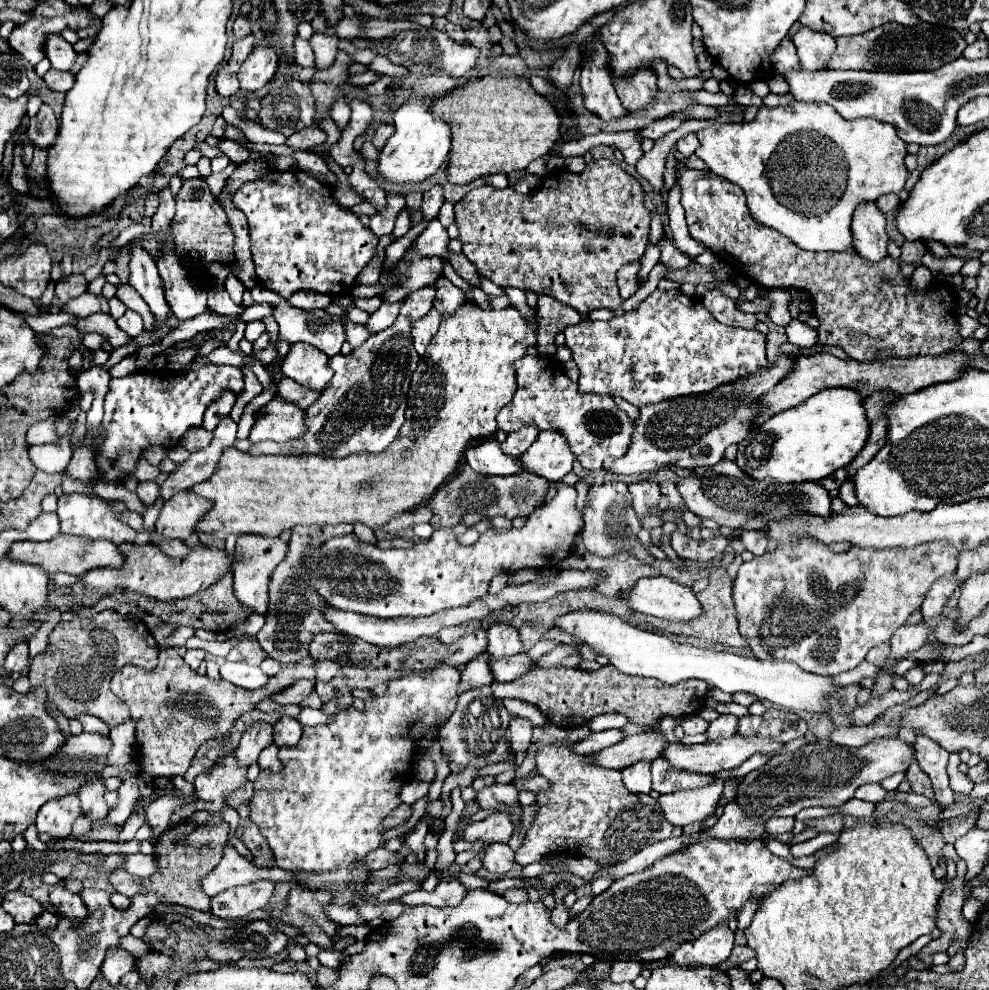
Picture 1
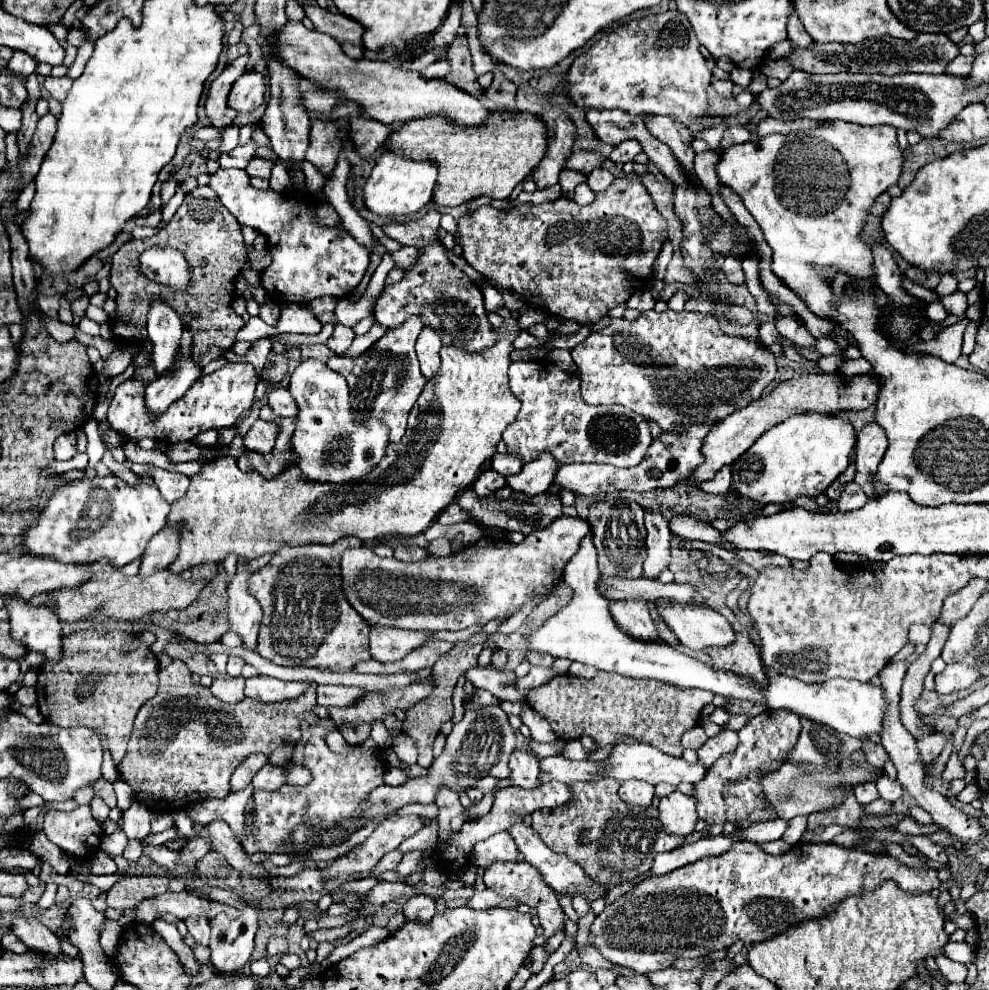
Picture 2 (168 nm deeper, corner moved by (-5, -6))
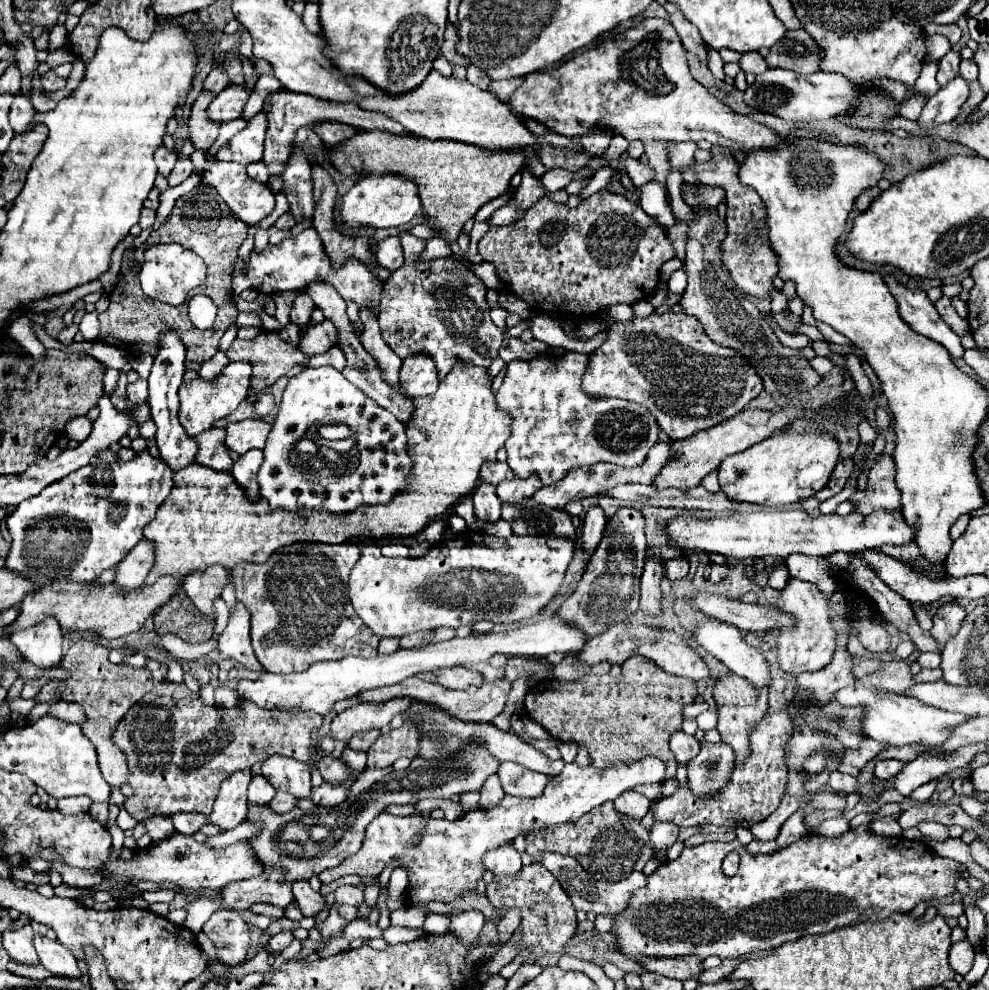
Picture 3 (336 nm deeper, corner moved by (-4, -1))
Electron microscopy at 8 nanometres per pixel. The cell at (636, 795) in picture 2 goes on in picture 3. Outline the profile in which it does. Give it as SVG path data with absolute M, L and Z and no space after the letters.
M627 791L623 793L623 797L615 799L615 809L617 813L631 817L631 819L643 819L647 815L651 801L647 801L647 797L643 797L641 793L635 791Z

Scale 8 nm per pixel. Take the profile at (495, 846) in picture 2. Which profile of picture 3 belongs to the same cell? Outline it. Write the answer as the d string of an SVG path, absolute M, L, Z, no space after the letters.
M503 845L499 849L493 849L483 857L483 863L493 875L517 875L521 871L521 855L515 851L513 845Z

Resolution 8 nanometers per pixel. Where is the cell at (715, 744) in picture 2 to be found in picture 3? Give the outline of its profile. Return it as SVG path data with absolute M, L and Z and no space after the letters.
M703 743L701 751L695 759L689 761L687 765L687 781L691 785L691 791L697 799L705 797L715 797L731 779L731 771L735 767L733 759L733 749L727 743Z

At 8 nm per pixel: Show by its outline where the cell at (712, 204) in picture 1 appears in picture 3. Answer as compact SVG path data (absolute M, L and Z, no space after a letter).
M595 133L595 135L587 135L581 137L581 147L585 153L589 153L591 157L601 157L603 151L609 147L609 139L611 137L603 137L603 133Z

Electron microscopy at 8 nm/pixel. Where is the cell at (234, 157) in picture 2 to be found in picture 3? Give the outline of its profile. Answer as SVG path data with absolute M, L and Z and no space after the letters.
M257 113L243 131L239 131L237 135L233 135L229 139L229 143L225 143L215 159L217 161L233 161L233 163L239 163L243 167L247 167L249 163L257 163L261 161L261 155L263 155L263 139L265 139L265 113Z

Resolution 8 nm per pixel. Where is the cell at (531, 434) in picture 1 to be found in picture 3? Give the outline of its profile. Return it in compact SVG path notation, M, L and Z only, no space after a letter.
M495 461L495 465L483 465L479 479L483 483L491 483L491 485L499 485L503 479L513 479L511 467L507 463L499 463Z

